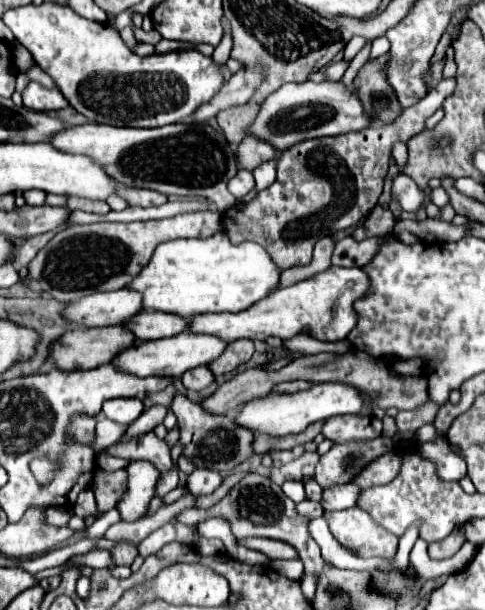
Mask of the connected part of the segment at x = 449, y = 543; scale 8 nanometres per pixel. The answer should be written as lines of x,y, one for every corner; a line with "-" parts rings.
454,529
444,541
438,541
438,543
434,543
434,545
428,545
428,555
430,555
432,559
452,557
452,555
462,547
464,541
466,541
464,529

